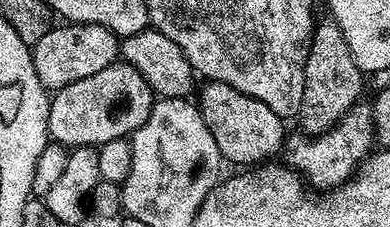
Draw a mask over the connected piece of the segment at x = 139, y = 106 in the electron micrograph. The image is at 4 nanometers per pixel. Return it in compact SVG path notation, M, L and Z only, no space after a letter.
M125 62L109 64L104 70L53 93L48 114L49 139L73 150L129 137L145 122L155 99L148 82L144 82L132 65Z

